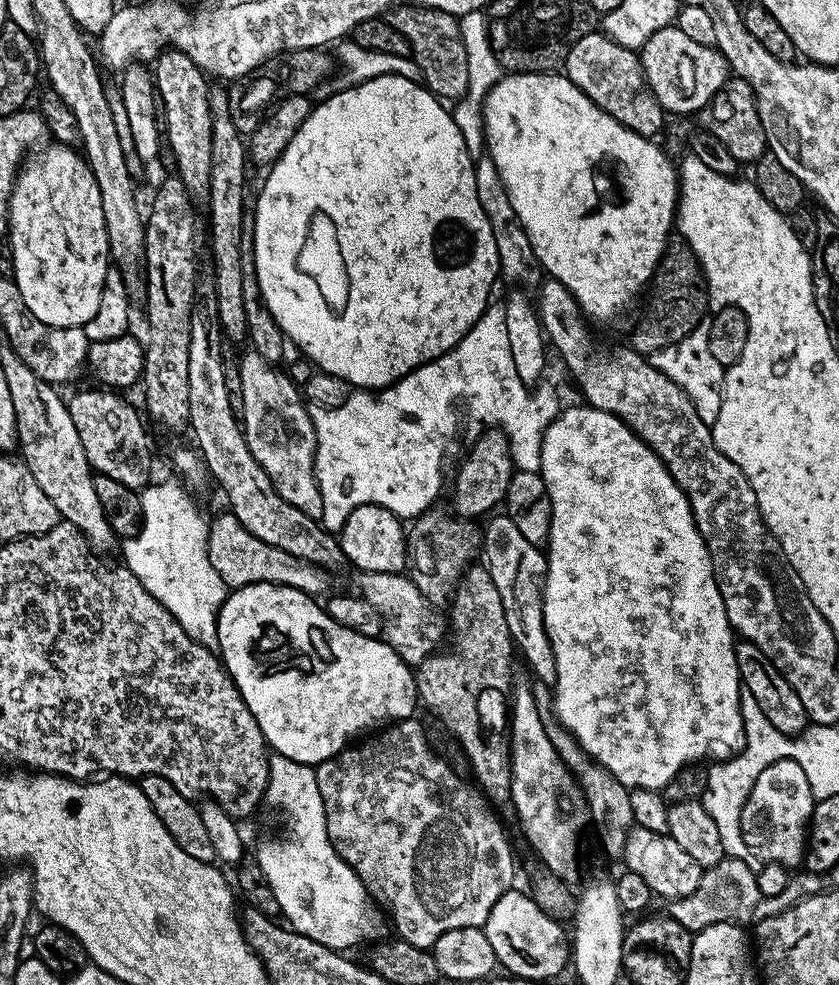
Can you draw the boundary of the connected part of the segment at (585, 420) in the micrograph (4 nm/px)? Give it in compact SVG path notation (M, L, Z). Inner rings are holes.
M583 406L584 408L568 408L565 407L559 416L552 419L552 424L544 431L544 441L540 447L540 466L539 474L544 480L546 486L546 494L550 498L550 534L546 545L546 559L548 568L542 577L542 614L544 615L544 625L546 626L546 634L548 641L552 647L554 654L554 670L556 678L554 681L554 691L552 692L552 707L554 709L555 719L565 728L574 739L580 743L580 749L585 754L591 756L597 764L605 768L608 773L613 776L619 784L623 784L625 788L631 790L634 788L655 788L663 790L674 778L674 774L678 774L678 770L687 768L690 764L704 762L704 759L715 762L726 760L729 757L740 753L744 746L744 728L743 718L740 713L740 671L738 670L738 662L736 661L736 644L734 643L734 633L732 626L728 622L726 614L726 606L722 602L722 594L718 590L718 582L714 574L714 566L710 562L710 554L706 542L702 538L702 534L698 530L698 526L694 522L694 514L690 502L686 498L684 491L678 486L678 482L674 482L672 475L666 470L666 466L654 454L654 450L650 450L650 446L640 439L632 427L626 422L622 422L614 414L603 412L591 406Z

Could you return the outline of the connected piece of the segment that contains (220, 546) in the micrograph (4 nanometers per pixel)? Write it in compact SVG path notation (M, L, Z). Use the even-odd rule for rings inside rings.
M224 514L208 526L208 553L210 566L218 570L218 578L229 589L250 586L251 584L281 584L287 588L297 588L307 592L309 596L319 597L319 592L328 588L329 573L317 564L294 558L294 554L286 554L278 546L270 546L270 542L262 542L262 538L254 538L250 530L238 522L231 514Z

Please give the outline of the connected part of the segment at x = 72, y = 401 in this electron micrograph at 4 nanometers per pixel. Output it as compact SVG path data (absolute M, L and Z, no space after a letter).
M112 390L100 392L76 392L67 397L66 403L70 418L74 418L74 430L78 430L78 438L82 438L82 450L86 450L86 458L93 469L101 476L114 478L114 482L122 482L122 486L130 486L137 490L149 487L152 476L152 448L148 445L148 432L140 421L140 416L132 408L127 408Z

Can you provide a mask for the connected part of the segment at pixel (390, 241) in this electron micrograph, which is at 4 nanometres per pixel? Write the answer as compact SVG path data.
M379 76L333 91L319 102L306 122L298 126L298 134L290 138L290 146L267 169L268 177L256 196L253 252L258 290L285 337L291 343L293 340L301 354L313 360L319 371L342 378L356 390L388 388L406 378L406 374L449 352L472 329L474 322L478 322L493 299L492 287L500 276L498 246L494 243L494 230L490 230L490 218L486 218L486 210L478 202L478 186L474 186L476 165L467 152L462 132L455 124L453 113L423 83L401 76Z

